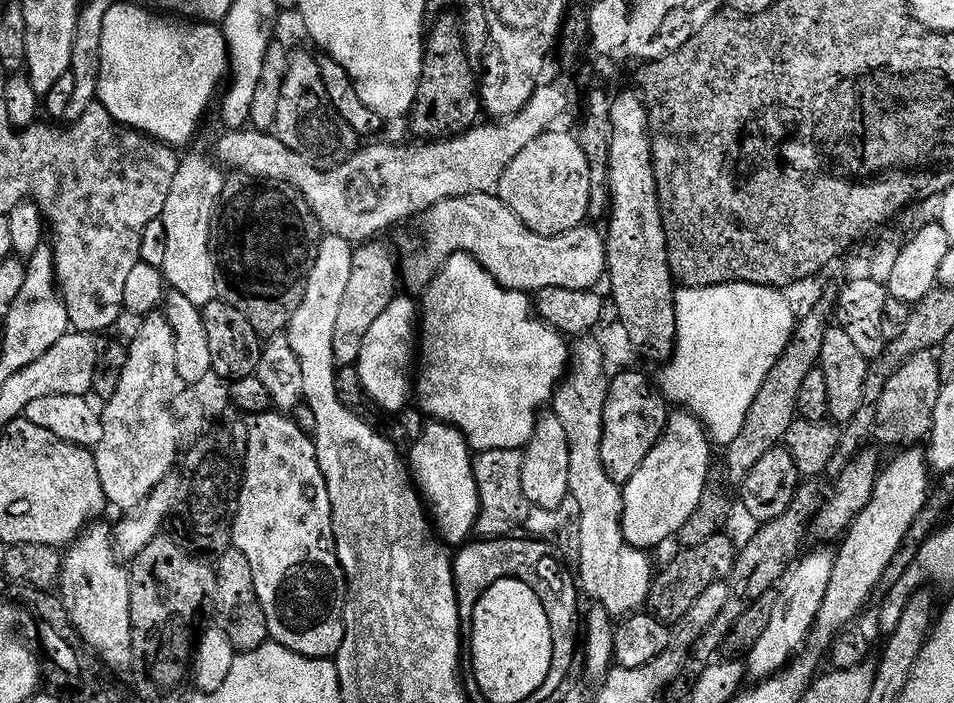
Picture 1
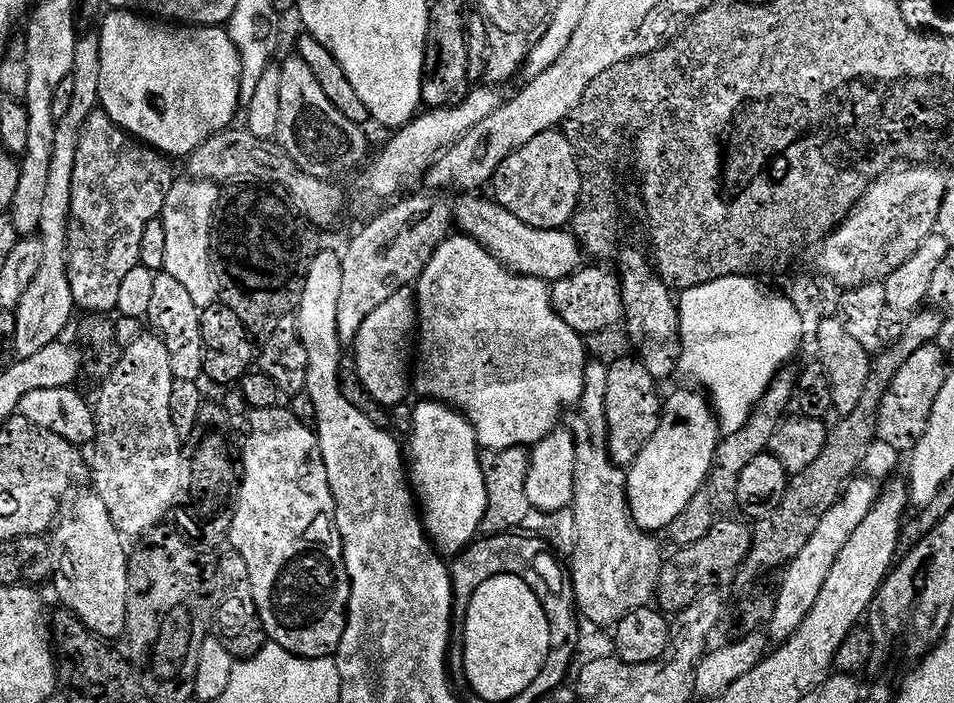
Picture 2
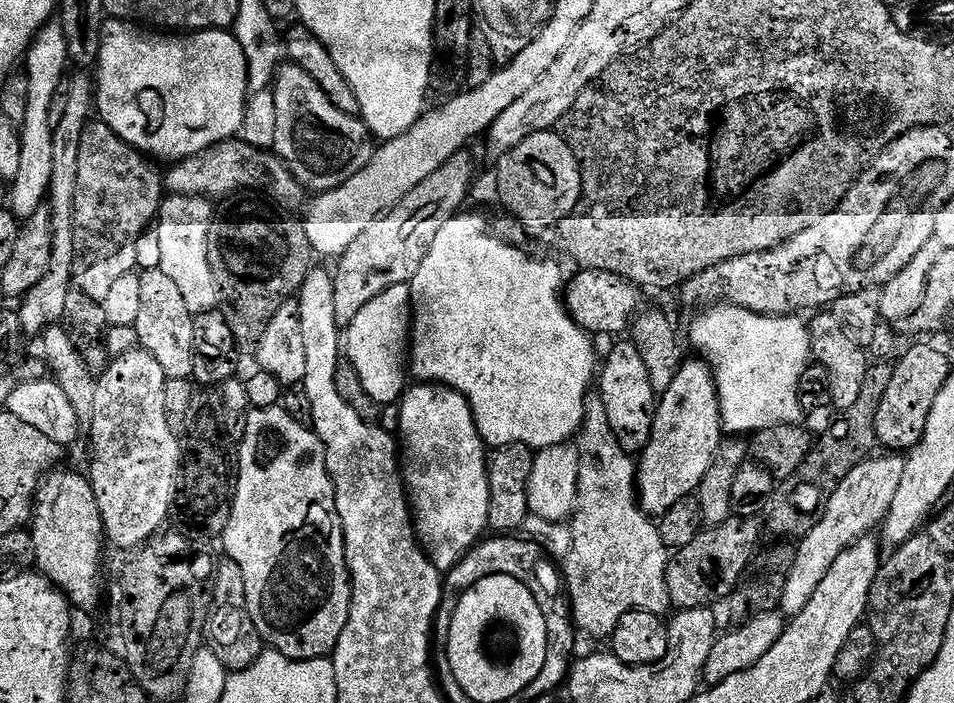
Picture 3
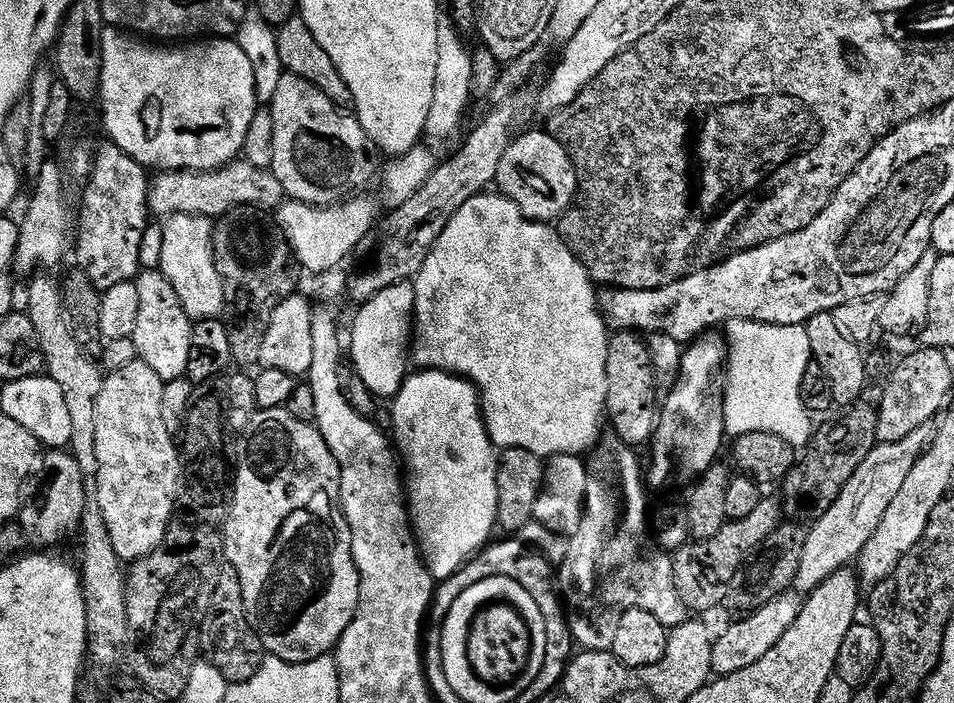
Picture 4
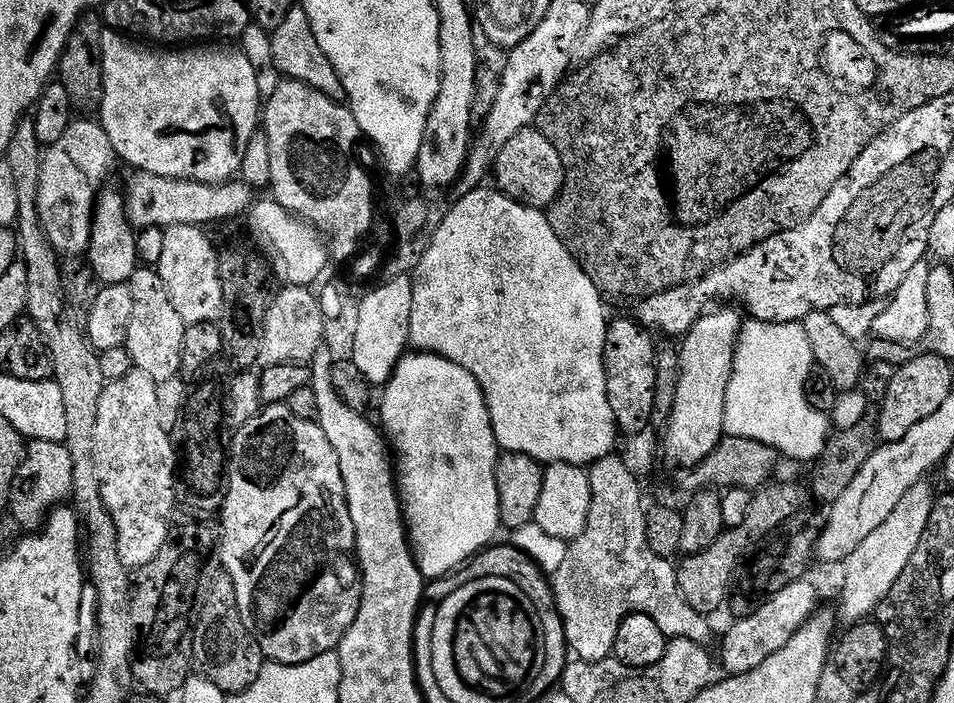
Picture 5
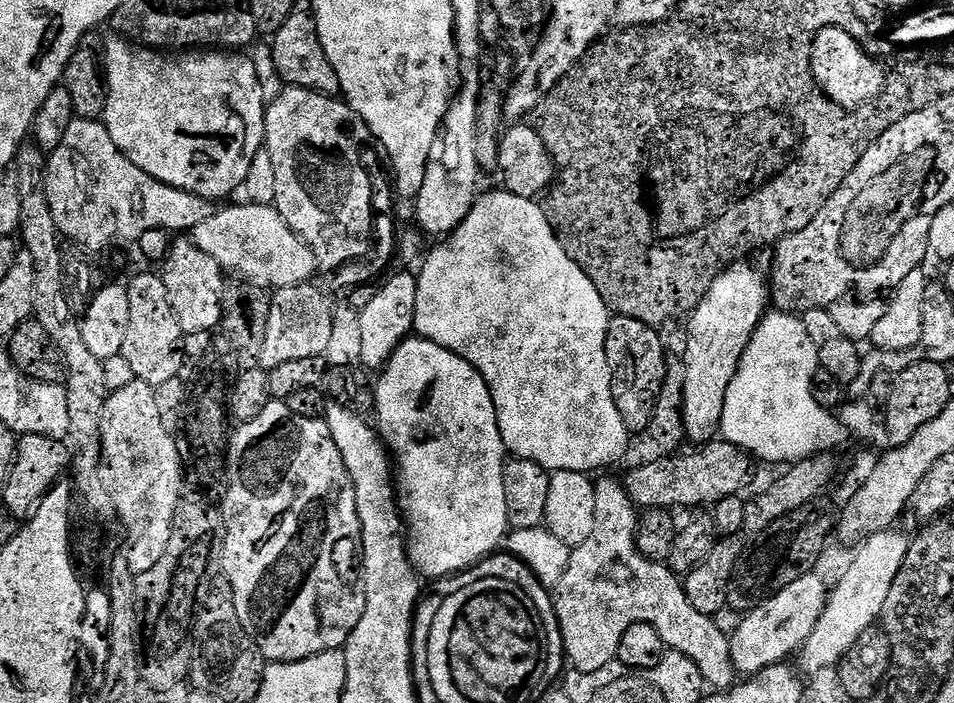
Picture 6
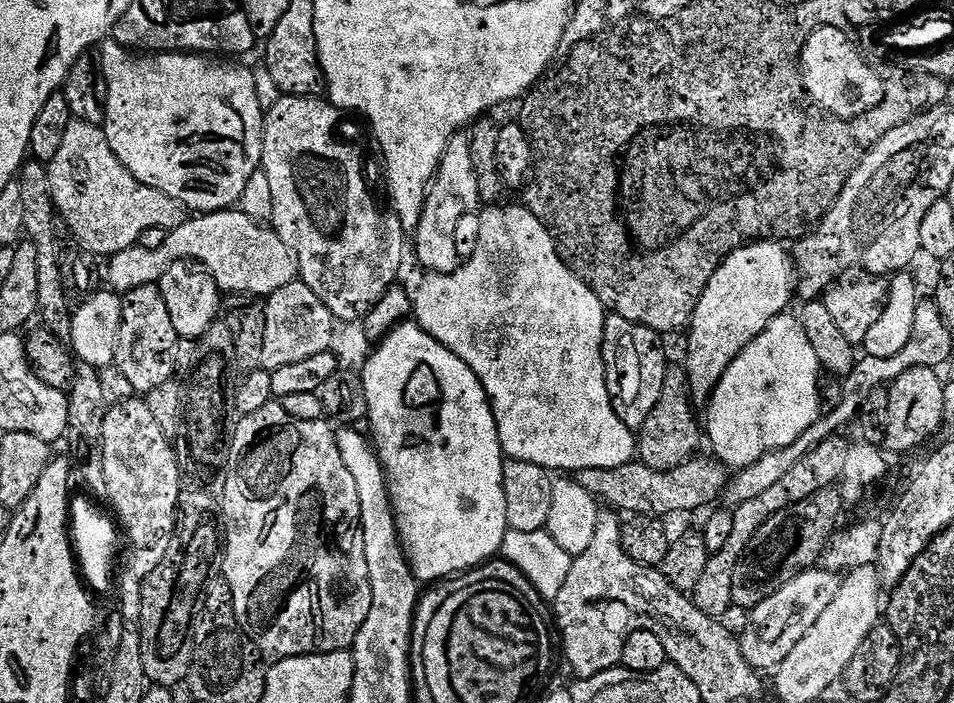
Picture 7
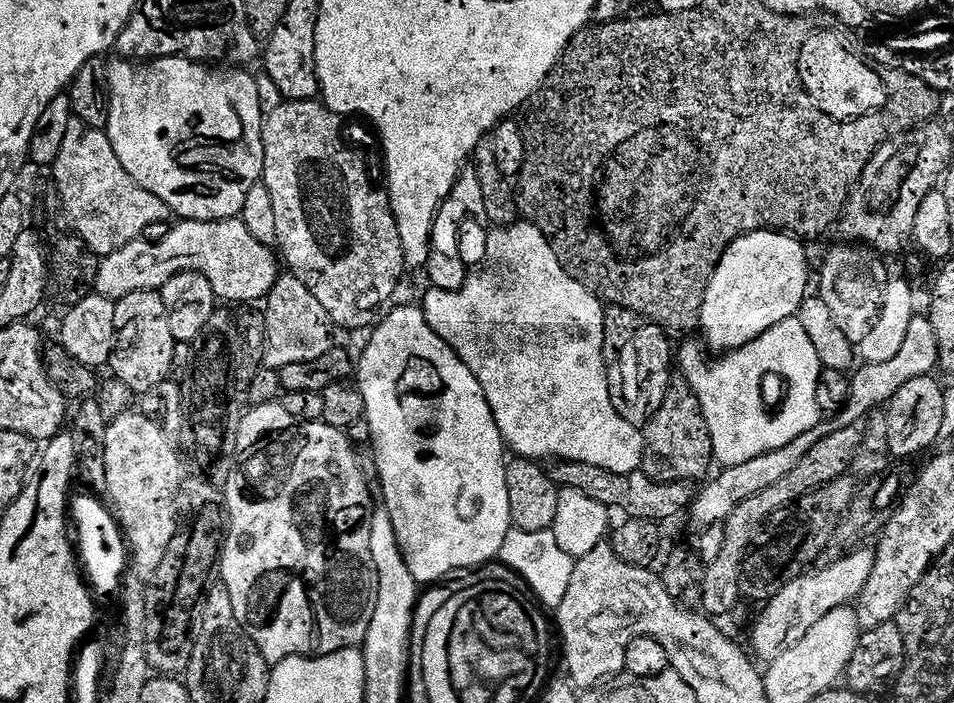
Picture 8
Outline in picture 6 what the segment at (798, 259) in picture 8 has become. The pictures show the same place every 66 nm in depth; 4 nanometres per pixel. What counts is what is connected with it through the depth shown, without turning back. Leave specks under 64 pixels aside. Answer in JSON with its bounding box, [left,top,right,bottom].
[682,262,770,446]

